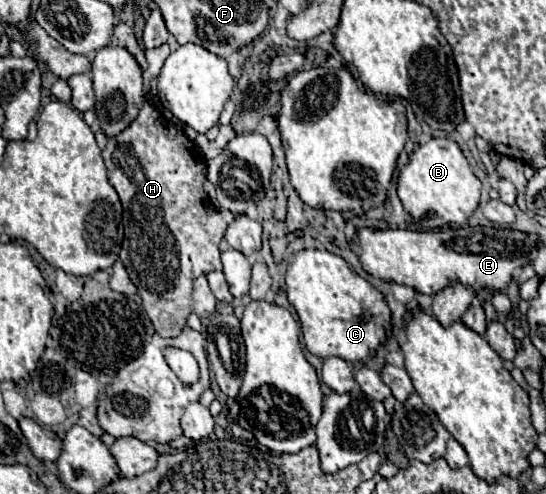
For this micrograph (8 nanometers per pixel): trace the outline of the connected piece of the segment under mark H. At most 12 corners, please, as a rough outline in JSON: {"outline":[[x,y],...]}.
{"outline":[[147,97],[101,151],[163,337],[221,269],[205,157]]}

